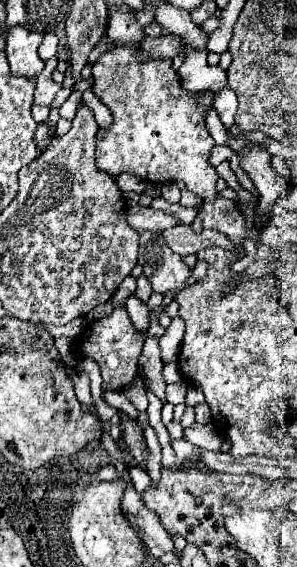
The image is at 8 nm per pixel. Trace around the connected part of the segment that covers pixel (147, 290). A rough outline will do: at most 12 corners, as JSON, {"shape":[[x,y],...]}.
{"shape":[[145,274],[137,278],[137,294],[143,302],[149,300],[151,282]]}

